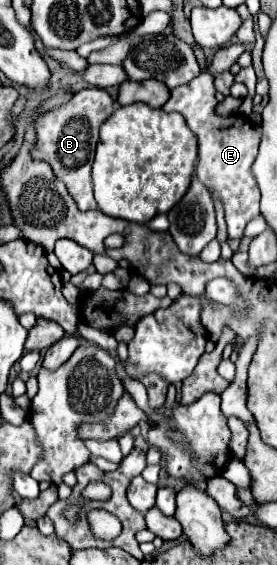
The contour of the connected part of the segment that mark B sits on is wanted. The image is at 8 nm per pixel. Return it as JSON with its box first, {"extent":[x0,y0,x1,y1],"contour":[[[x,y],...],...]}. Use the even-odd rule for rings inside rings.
{"extent":[32,87,114,211],"contour":[[[88,87],[78,91],[64,107],[40,115],[34,121],[36,129],[36,145],[32,147],[32,159],[46,161],[56,177],[66,183],[68,193],[74,197],[76,205],[80,211],[88,211],[96,207],[94,195],[92,195],[92,157],[94,157],[94,147],[98,143],[98,129],[104,119],[108,119],[114,111],[114,101],[112,97],[100,89],[100,87]]]}

